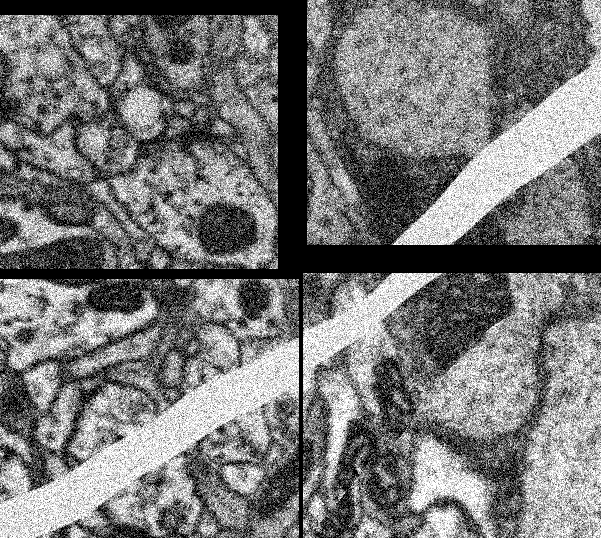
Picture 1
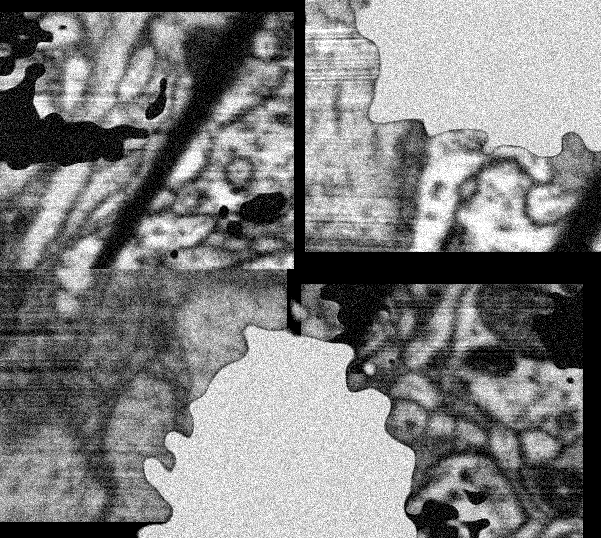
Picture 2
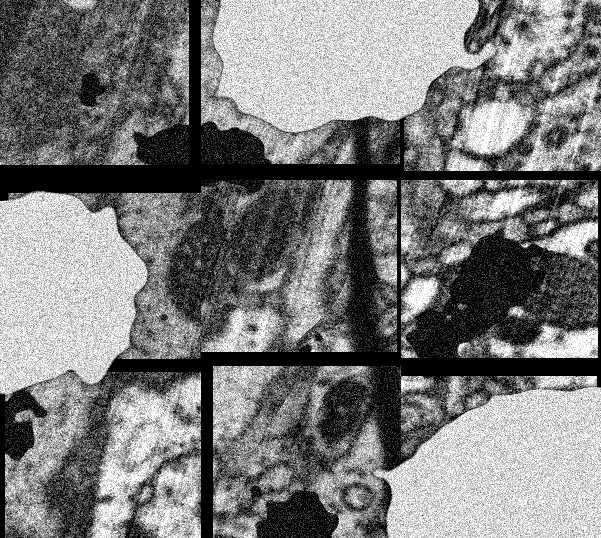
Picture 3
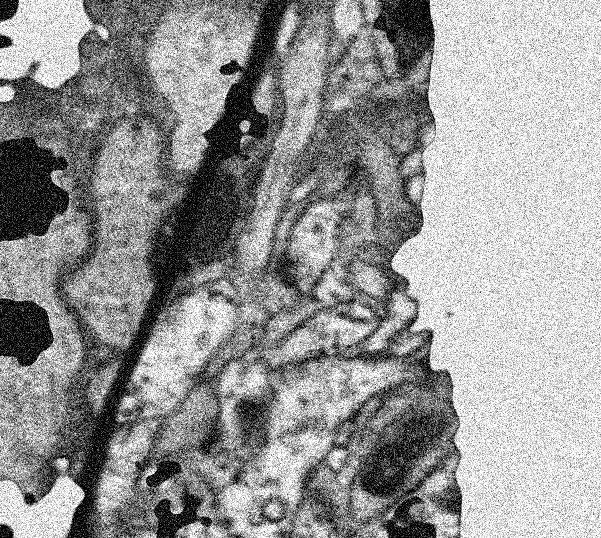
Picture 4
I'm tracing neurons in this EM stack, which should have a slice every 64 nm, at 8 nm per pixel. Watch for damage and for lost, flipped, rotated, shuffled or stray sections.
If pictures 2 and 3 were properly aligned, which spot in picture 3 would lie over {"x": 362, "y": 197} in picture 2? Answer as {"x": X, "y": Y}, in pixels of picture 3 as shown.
{"x": 43, "y": 509}

